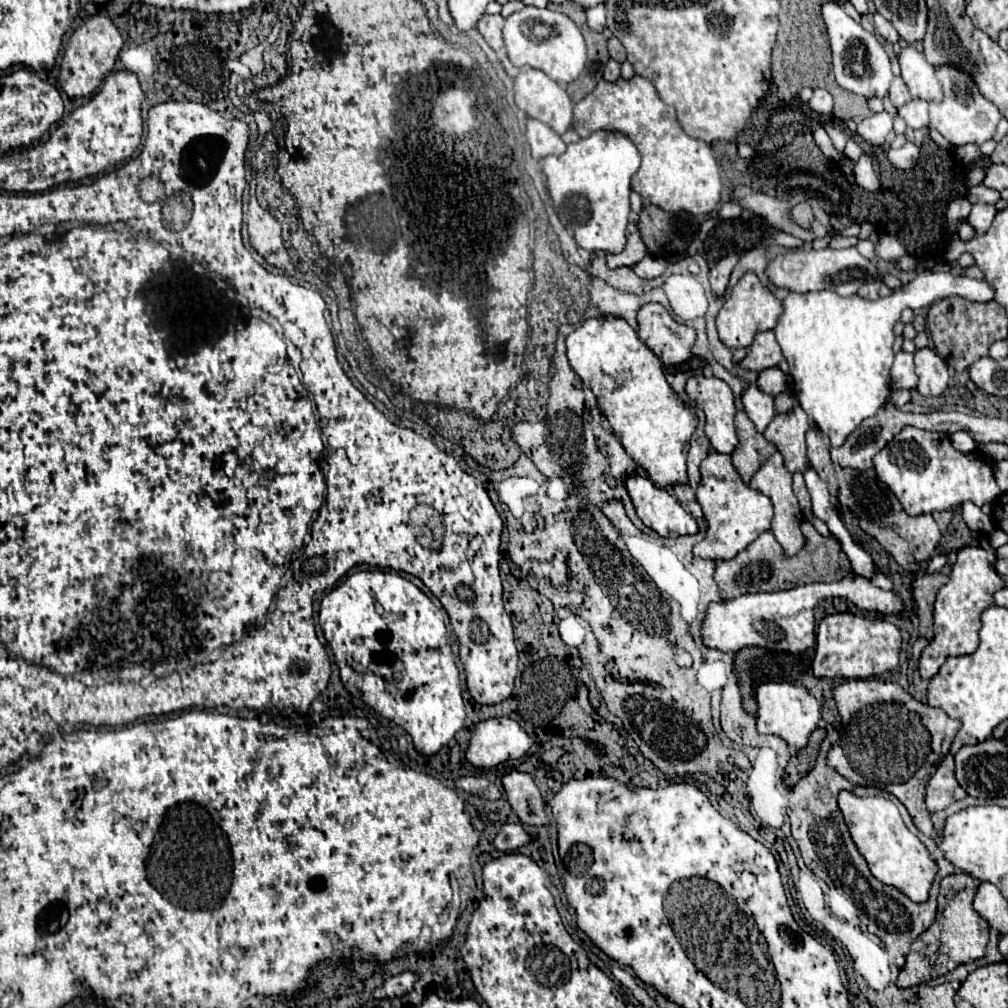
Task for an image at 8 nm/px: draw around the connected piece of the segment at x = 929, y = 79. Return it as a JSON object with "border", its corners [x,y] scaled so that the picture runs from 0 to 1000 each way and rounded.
{"border":[[[896,47],[892,53],[892,66],[898,84],[906,98],[930,100],[934,98],[934,82],[928,76],[926,64],[920,63],[918,55],[908,47]]]}

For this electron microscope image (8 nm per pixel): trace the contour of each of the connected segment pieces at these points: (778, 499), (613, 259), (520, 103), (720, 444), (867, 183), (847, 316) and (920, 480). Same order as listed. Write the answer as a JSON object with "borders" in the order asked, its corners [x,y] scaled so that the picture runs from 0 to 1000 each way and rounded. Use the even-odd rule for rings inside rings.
{"borders":[[[[767,449],[765,455],[747,471],[745,479],[743,479],[745,485],[761,491],[769,503],[769,513],[767,513],[767,519],[765,519],[765,527],[769,531],[769,535],[773,537],[773,541],[777,543],[779,551],[781,553],[787,553],[799,539],[799,533],[795,531],[793,527],[793,521],[795,521],[795,505],[793,505],[793,499],[785,487],[785,469],[779,465],[777,461],[777,453],[773,449]]],[[[624,221],[624,225],[622,225],[622,243],[616,251],[610,251],[610,253],[602,251],[602,265],[606,265],[606,267],[628,265],[640,253],[642,253],[642,247],[640,247],[640,241],[634,235],[634,229],[632,229],[630,221]]],[[[521,66],[511,76],[511,102],[525,116],[539,120],[553,134],[566,126],[568,102],[561,88],[539,70]]],[[[693,372],[682,378],[680,390],[697,406],[701,414],[699,432],[705,445],[725,451],[733,438],[729,432],[729,400],[723,382],[711,374]]],[[[860,154],[852,156],[850,166],[846,168],[846,174],[848,174],[848,182],[854,188],[860,188],[860,189],[870,189],[872,188],[872,176],[868,174],[868,170],[866,170],[864,160],[862,160]]],[[[914,269],[902,283],[896,283],[894,287],[886,289],[882,295],[872,295],[868,299],[856,297],[852,293],[834,295],[826,289],[809,289],[809,291],[783,291],[777,297],[777,311],[767,326],[771,340],[775,342],[775,348],[783,360],[783,374],[787,378],[789,394],[795,402],[795,406],[801,410],[805,424],[814,426],[820,434],[824,443],[834,443],[840,434],[852,424],[852,420],[858,414],[866,414],[876,400],[880,398],[884,386],[880,386],[880,370],[886,362],[886,322],[892,318],[894,309],[898,305],[902,307],[914,307],[922,305],[924,301],[951,293],[967,301],[981,301],[987,295],[985,285],[979,281],[979,277],[961,277],[953,273],[943,273],[938,269]]],[[[898,424],[866,453],[866,463],[870,473],[888,489],[898,509],[904,513],[939,507],[955,497],[965,497],[973,503],[977,499],[985,499],[993,491],[985,475],[985,465],[977,459],[975,449],[947,447],[941,439],[941,432],[938,430]]]]}

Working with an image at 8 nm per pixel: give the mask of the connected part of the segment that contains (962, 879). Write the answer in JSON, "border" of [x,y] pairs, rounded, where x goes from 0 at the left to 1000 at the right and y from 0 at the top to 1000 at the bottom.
{"border":[[[947,866],[934,872],[930,912],[918,926],[914,926],[906,934],[898,959],[892,963],[890,979],[898,981],[912,975],[920,975],[922,971],[938,967],[953,955],[963,955],[977,947],[977,938],[981,934],[981,916],[965,902],[967,886],[969,876],[959,866]]]}

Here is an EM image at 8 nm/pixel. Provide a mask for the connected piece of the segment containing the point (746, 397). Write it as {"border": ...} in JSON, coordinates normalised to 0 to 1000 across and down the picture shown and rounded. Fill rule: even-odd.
{"border":[[[743,382],[743,386],[737,390],[735,394],[737,404],[741,414],[747,418],[749,426],[753,430],[759,428],[759,424],[765,420],[765,416],[769,414],[769,406],[767,406],[767,394],[759,392],[757,388],[753,388],[749,382]]]}

